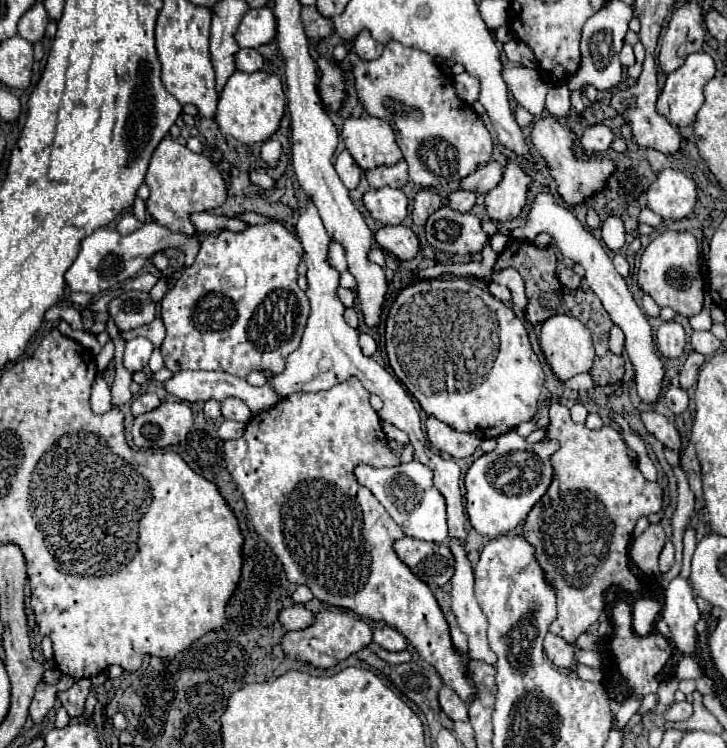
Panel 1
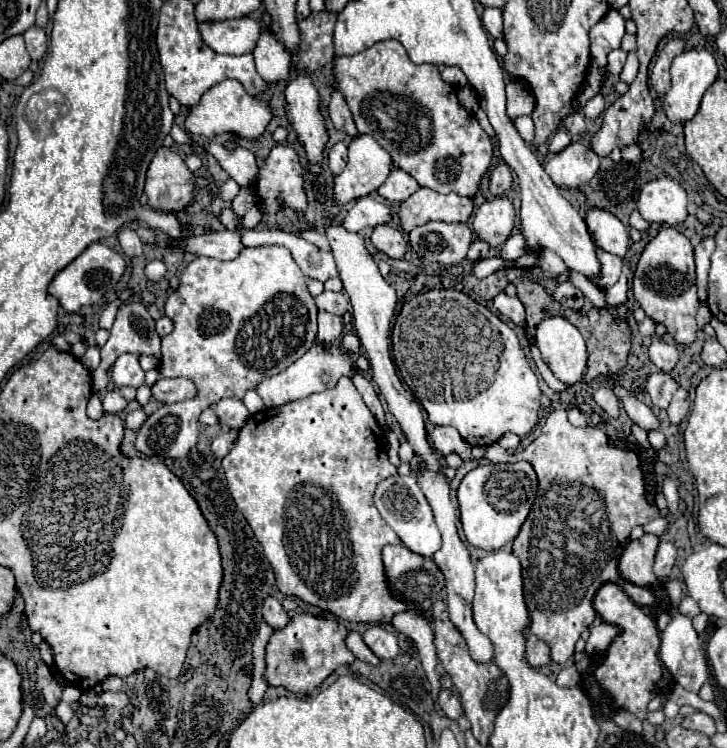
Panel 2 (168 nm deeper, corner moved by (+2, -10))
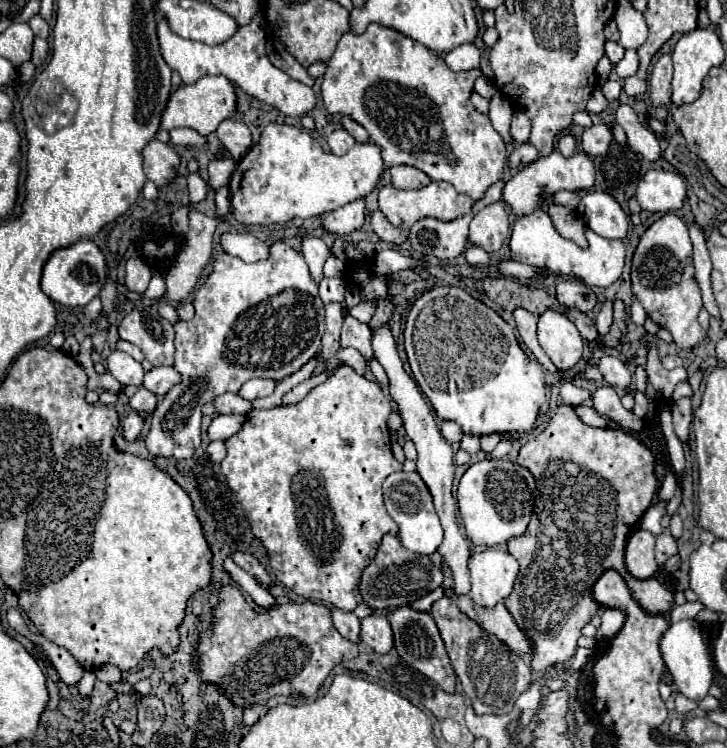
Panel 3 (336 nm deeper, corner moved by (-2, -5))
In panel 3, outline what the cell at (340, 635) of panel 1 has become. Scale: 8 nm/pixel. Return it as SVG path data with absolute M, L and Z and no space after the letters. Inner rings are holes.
M224 585L220 595L220 605L214 609L214 627L210 633L204 633L198 643L200 669L204 681L212 681L216 685L224 685L228 697L236 701L240 707L248 707L252 703L264 703L274 695L302 695L316 697L320 685L328 677L328 673L346 659L354 659L358 655L358 645L344 639L330 619L330 609L322 603L284 603L274 605L270 611L258 613L254 611L242 597L242 591L230 585Z

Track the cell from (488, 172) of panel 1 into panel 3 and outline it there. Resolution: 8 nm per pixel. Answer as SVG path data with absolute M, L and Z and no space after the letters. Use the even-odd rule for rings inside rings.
M522 143L522 145L514 147L512 155L508 157L508 165L510 165L510 167L528 165L528 163L534 163L536 159L538 159L538 151L536 151L530 143Z

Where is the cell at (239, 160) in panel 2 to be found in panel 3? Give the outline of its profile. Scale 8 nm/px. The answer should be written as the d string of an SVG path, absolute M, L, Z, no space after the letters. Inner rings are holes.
M178 127L170 131L170 141L174 145L190 145L190 147L202 147L208 143L208 139L204 135L200 135L198 131L190 129L190 127Z

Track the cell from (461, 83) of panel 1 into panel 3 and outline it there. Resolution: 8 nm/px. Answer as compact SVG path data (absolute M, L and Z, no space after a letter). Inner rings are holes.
M482 75L482 77L478 77L476 83L474 83L474 91L476 91L478 95L482 95L484 99L490 99L490 97L494 95L494 83L488 81L488 79Z

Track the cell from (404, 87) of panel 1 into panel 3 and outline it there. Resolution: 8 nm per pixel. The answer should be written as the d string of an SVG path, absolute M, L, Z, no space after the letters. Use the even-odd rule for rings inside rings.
M370 23L362 35L344 33L338 41L338 49L328 61L324 73L322 99L330 113L348 115L370 133L370 139L382 147L386 167L412 165L424 171L432 181L452 183L458 193L478 201L484 197L486 189L502 177L508 159L504 139L494 131L490 119L470 103L474 79L480 75L480 69L454 73L446 67L442 57L414 39L394 29Z

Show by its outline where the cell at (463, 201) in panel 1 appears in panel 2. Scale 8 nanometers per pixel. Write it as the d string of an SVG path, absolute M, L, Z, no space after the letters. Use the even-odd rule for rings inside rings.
M418 188L410 198L400 202L398 216L404 232L422 226L430 220L442 222L466 222L474 206L470 198L458 196L456 192L438 194L430 188Z

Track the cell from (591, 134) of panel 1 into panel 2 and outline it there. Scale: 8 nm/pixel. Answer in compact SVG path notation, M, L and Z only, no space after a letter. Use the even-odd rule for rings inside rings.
M574 142L560 154L552 156L544 164L544 170L558 188L570 190L570 188L586 186L590 178L596 174L598 166L600 166L600 158L592 152L592 148Z

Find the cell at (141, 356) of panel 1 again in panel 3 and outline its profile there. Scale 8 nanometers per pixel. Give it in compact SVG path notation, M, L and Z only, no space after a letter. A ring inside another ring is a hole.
M114 351L108 359L108 371L112 373L114 379L118 379L124 387L126 385L142 385L144 379L144 369L138 361L134 361L128 353L124 351Z

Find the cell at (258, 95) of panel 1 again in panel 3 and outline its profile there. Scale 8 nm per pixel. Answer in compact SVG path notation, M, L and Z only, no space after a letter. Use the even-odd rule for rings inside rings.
M224 75L202 77L194 85L182 85L178 87L176 93L172 93L162 117L162 129L170 131L176 127L190 127L196 129L200 135L210 135L222 121L234 117L236 111L238 111L236 85Z

